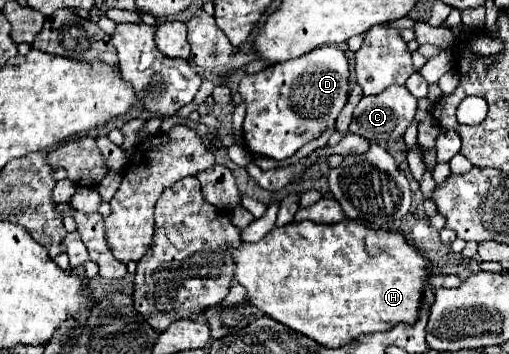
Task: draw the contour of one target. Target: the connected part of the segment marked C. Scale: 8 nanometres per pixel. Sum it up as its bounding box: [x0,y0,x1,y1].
[350,85,416,143]

